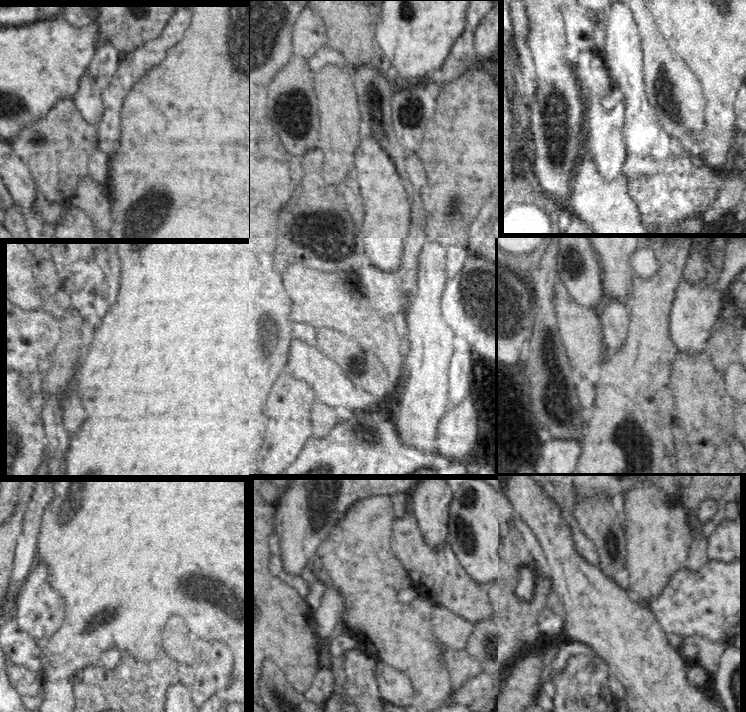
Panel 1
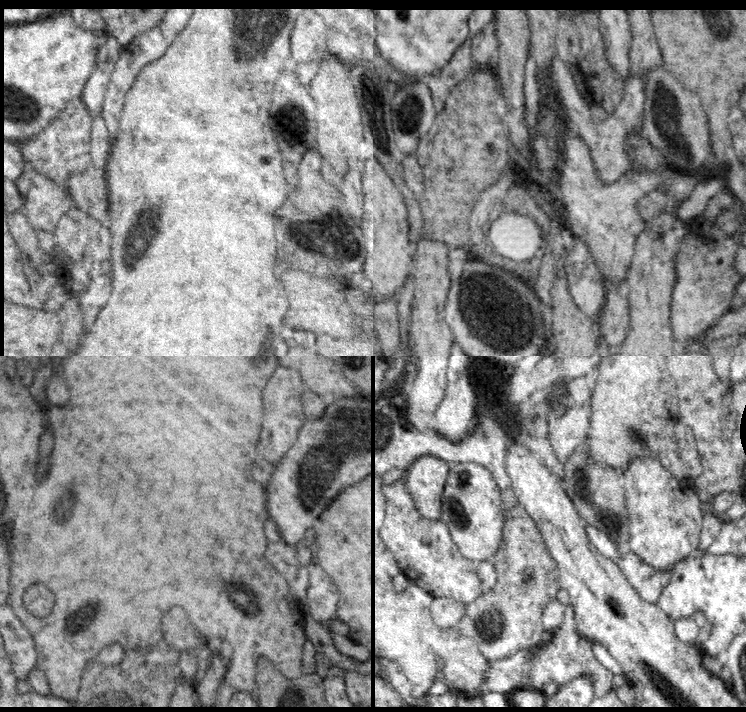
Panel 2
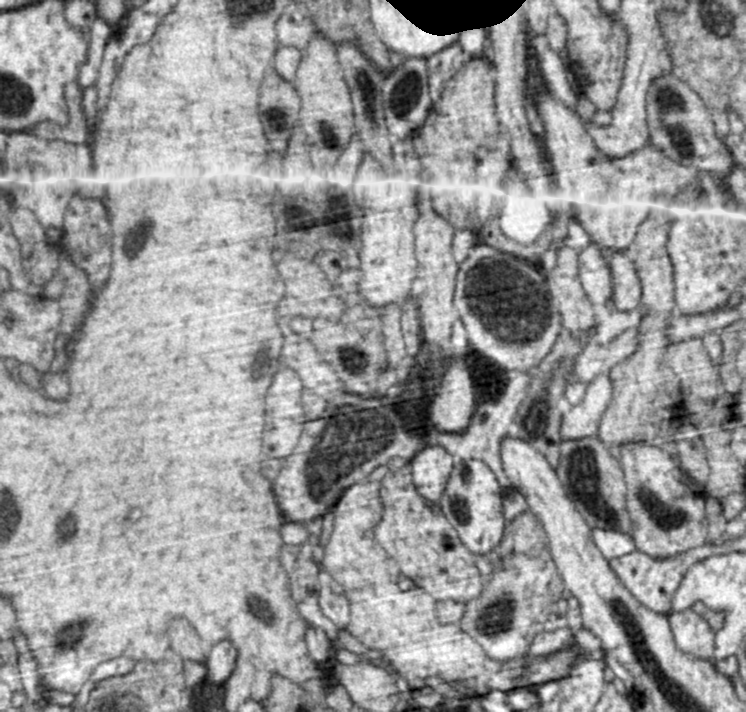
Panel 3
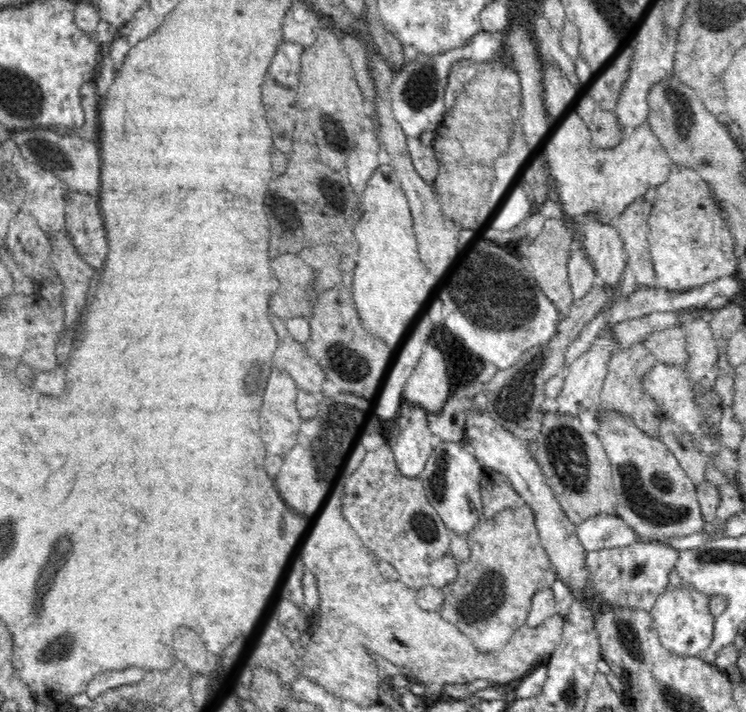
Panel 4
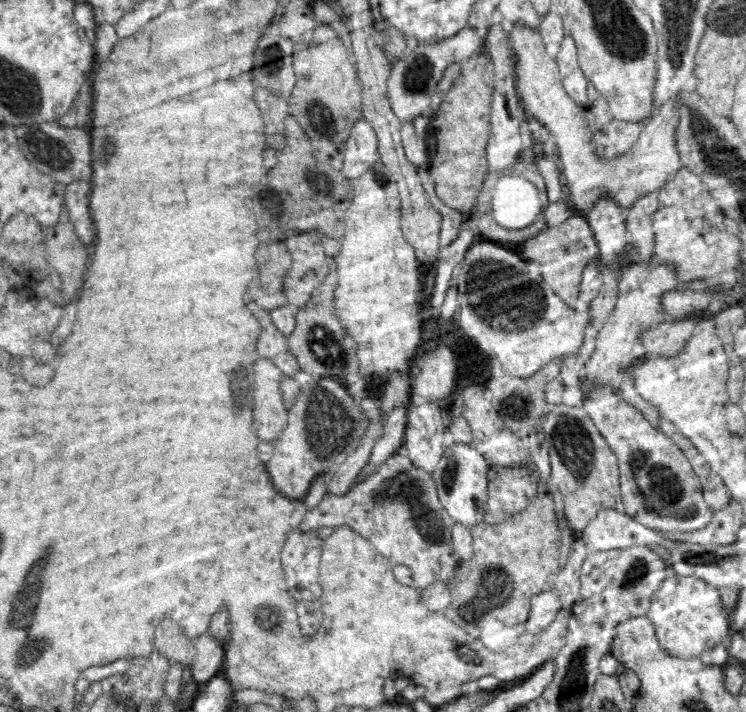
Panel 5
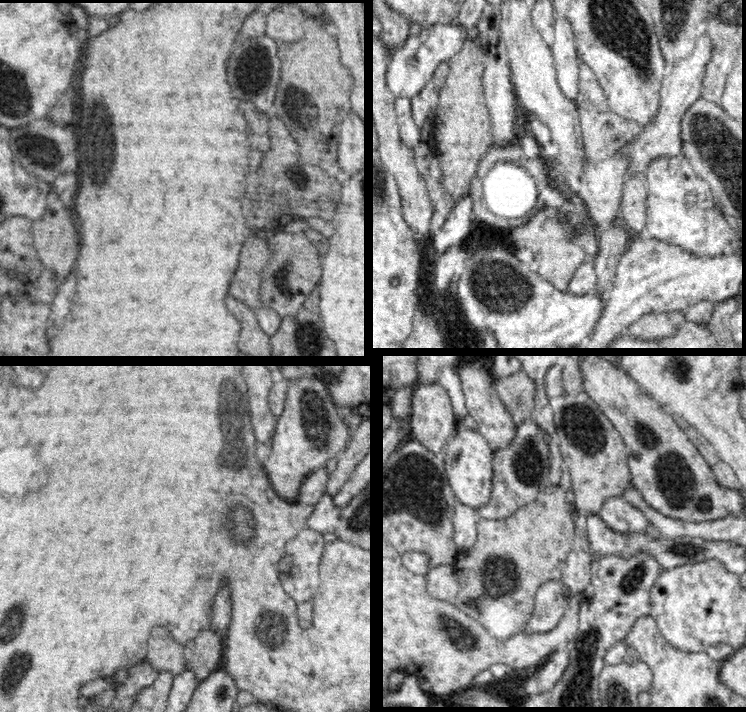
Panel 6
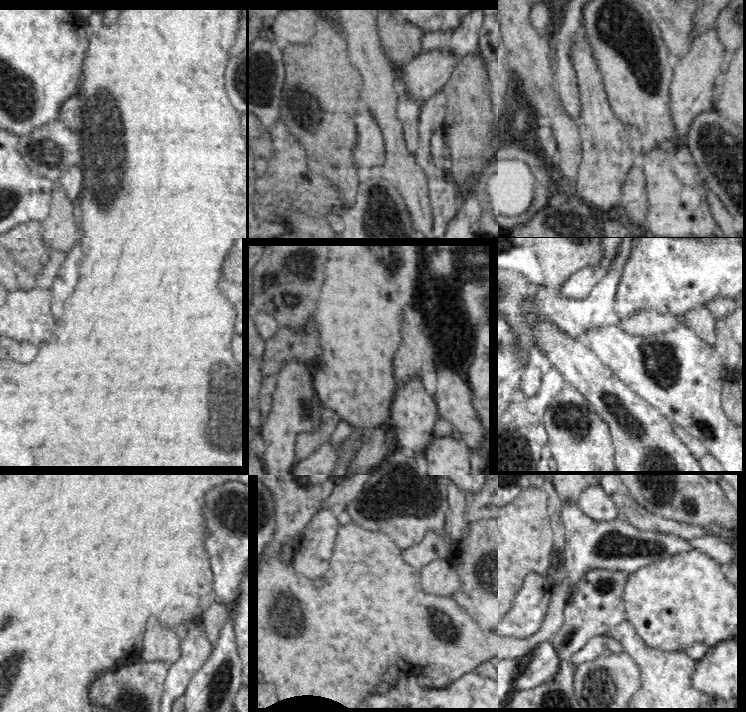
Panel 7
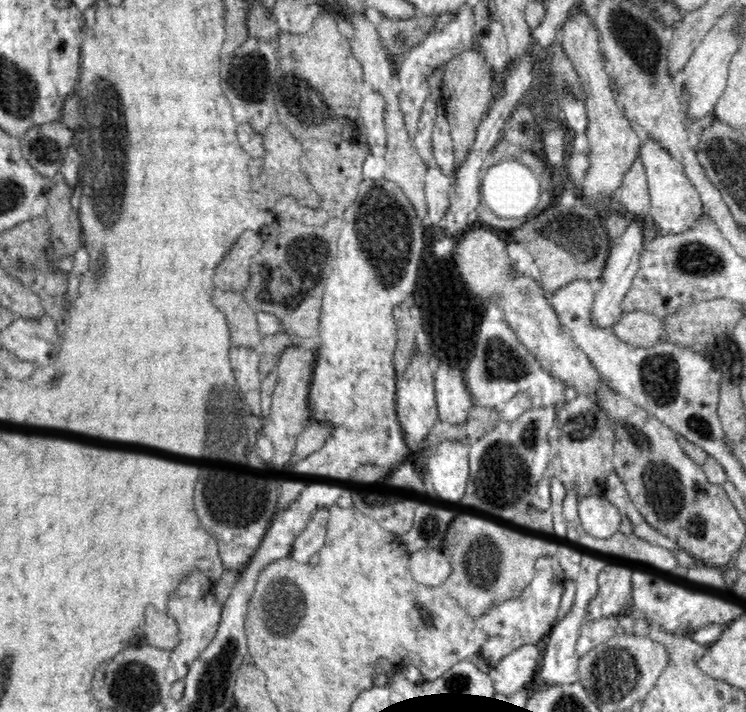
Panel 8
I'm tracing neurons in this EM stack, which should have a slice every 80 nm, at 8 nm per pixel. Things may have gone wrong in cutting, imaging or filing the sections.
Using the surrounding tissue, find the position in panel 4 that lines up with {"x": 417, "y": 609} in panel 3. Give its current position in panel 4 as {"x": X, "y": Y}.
{"x": 400, "y": 602}

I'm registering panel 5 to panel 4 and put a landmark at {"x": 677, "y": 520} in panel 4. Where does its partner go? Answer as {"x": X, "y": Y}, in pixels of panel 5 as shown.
{"x": 681, "y": 522}

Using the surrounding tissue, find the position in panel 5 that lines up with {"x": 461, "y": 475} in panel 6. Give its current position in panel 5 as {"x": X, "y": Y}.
{"x": 452, "y": 480}

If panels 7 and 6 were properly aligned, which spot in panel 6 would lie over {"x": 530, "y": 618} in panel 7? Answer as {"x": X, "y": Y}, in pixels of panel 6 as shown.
{"x": 549, "y": 617}

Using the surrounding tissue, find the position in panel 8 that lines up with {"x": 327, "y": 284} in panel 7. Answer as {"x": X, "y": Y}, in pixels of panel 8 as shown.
{"x": 333, "y": 283}

